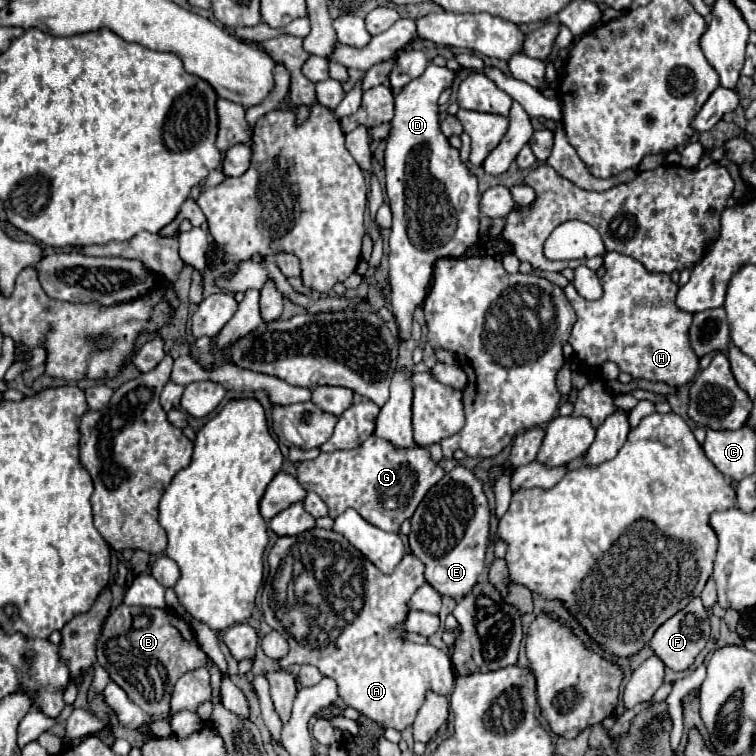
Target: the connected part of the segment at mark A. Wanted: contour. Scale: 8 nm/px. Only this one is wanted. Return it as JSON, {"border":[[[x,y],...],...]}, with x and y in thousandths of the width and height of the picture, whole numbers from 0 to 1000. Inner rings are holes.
{"border":[[[414,701],[401,709],[422,709],[440,720],[440,772],[438,772],[438,804],[425,799],[422,815],[403,815],[403,810],[366,810],[366,799],[358,796],[358,770],[372,746],[382,733],[393,712],[369,712],[358,725],[356,765],[351,772],[348,812],[351,823],[372,836],[382,849],[382,865],[369,873],[377,886],[385,878],[414,878],[427,894],[438,894],[448,907],[448,921],[459,934],[467,934],[478,944],[488,947],[504,960],[517,960],[533,966],[546,958],[552,939],[562,926],[562,915],[573,913],[578,918],[594,918],[602,902],[602,886],[594,886],[594,868],[569,852],[546,852],[528,844],[528,831],[541,810],[541,794],[552,778],[562,772],[560,743],[546,733],[525,746],[517,762],[504,759],[475,728],[470,728],[451,706],[440,701]],[[446,738],[454,738],[446,749]]]}

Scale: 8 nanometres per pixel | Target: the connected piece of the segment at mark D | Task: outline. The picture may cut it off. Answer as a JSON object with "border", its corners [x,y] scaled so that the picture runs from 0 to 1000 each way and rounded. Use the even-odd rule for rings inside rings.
{"border":[[[573,82],[560,101],[536,111],[522,127],[522,153],[517,159],[517,175],[509,196],[509,228],[512,228],[512,259],[520,280],[520,299],[515,312],[515,373],[520,415],[528,431],[528,447],[541,447],[546,410],[562,397],[573,368],[573,352],[581,341],[610,341],[634,315],[634,265],[631,233],[607,209],[607,198],[597,196],[591,180],[583,175],[581,161],[581,127],[597,114],[602,95],[581,90]]]}

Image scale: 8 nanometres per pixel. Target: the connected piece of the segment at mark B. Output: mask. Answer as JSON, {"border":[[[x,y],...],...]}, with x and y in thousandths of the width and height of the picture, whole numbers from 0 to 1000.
{"border":[[[157,799],[136,825],[128,852],[128,876],[144,889],[147,899],[157,905],[168,921],[173,921],[173,926],[200,947],[200,968],[208,976],[216,976],[229,971],[221,947],[226,942],[224,929],[231,902],[242,892],[271,881],[274,865],[263,857],[253,828],[247,831],[247,823],[239,815],[224,812],[213,804]]]}

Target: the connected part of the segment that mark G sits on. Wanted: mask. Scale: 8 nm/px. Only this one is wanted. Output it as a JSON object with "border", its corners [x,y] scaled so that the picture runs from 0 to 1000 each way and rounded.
{"border":[[[488,577],[478,590],[451,598],[425,598],[417,608],[398,611],[393,635],[406,651],[417,651],[435,672],[435,683],[446,685],[459,672],[472,675],[488,693],[528,704],[533,688],[541,688],[570,643],[589,630],[589,622],[567,601],[567,593],[517,593],[512,582]]]}

